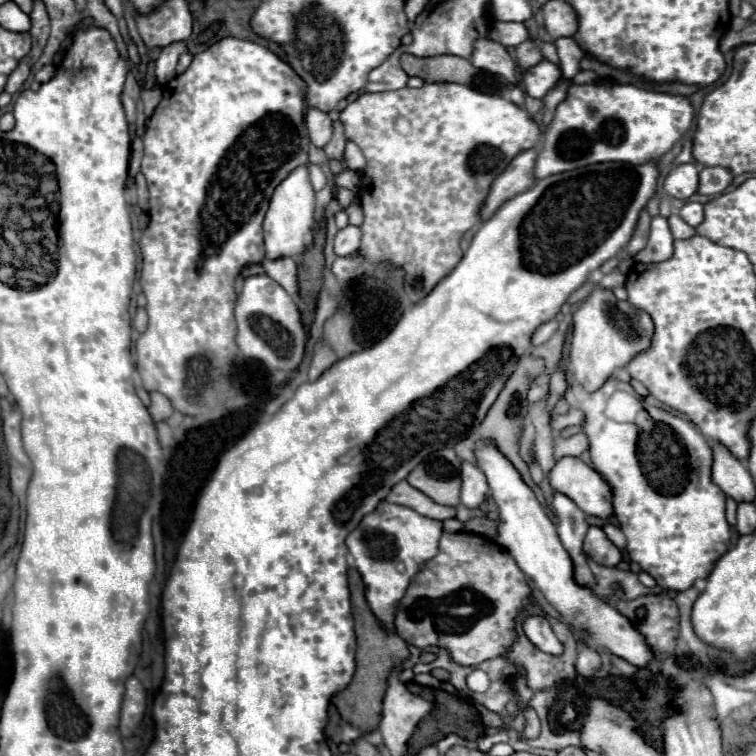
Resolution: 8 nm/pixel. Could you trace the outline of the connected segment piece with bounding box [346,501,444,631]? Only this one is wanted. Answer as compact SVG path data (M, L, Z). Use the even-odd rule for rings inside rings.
M380 501L376 511L366 515L360 525L348 535L346 545L354 557L354 565L362 575L366 585L366 601L378 621L390 629L394 629L394 615L400 599L404 597L414 575L438 553L438 539L442 535L442 521L428 519L404 505L392 505L388 501Z

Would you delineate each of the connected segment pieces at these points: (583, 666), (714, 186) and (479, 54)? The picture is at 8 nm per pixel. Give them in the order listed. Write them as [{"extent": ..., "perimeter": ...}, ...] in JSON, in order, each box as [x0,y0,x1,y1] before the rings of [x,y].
[{"extent":[576,647,600,679],"perimeter":[[[584,647],[584,649],[578,653],[576,671],[578,671],[582,677],[590,679],[590,677],[596,673],[598,667],[600,667],[600,657],[598,657],[598,653],[596,653],[594,649],[590,649],[590,647]]]},{"extent":[698,167,734,195],"perimeter":[[[704,167],[700,171],[698,193],[702,193],[702,195],[722,193],[732,183],[732,179],[734,179],[734,175],[724,167]]]},{"extent":[472,41,516,83],"perimeter":[[[476,41],[472,53],[472,65],[496,75],[506,77],[510,83],[516,83],[516,65],[508,53],[508,49],[496,41]]]}]

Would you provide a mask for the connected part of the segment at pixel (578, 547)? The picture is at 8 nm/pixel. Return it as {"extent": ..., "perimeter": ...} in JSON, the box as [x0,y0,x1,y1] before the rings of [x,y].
{"extent":[552,493,594,585],"perimeter":[[[554,493],[552,499],[552,509],[554,515],[558,517],[558,535],[560,541],[564,545],[564,549],[570,553],[572,561],[574,561],[574,569],[576,569],[576,581],[580,585],[594,585],[594,577],[592,571],[586,565],[586,555],[582,553],[582,543],[584,543],[584,535],[588,531],[588,523],[586,523],[586,515],[580,511],[580,507],[576,507],[576,503],[572,503],[572,499],[568,499],[562,493]]]}

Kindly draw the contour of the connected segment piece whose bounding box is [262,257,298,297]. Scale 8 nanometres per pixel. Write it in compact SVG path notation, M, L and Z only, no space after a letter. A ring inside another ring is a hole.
M264 259L262 267L266 269L266 275L276 279L292 297L298 295L298 281L296 281L296 263L294 259Z

